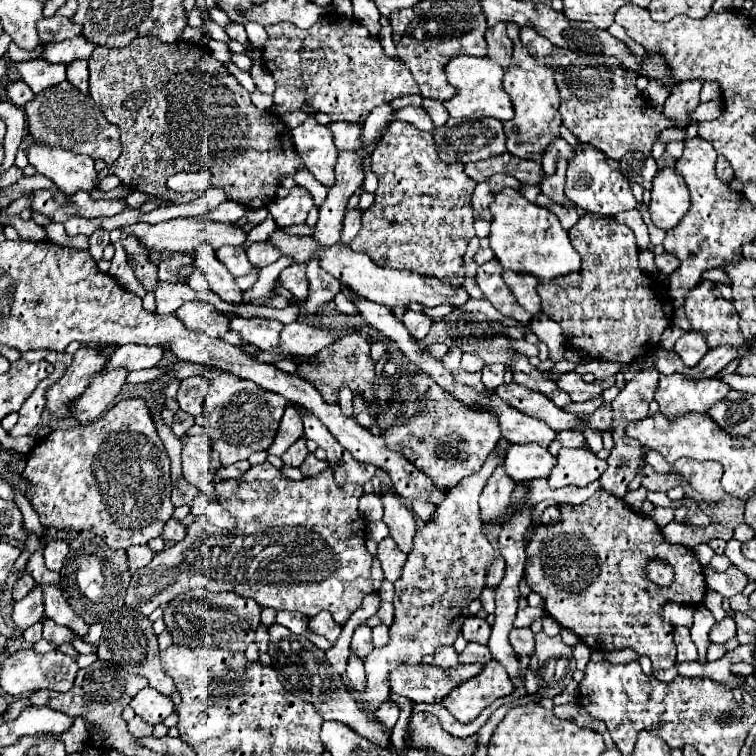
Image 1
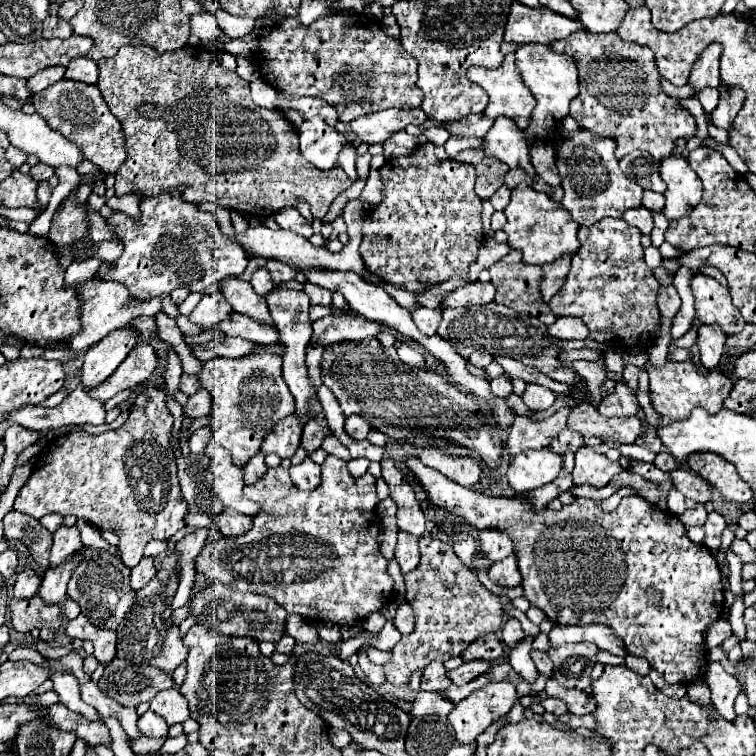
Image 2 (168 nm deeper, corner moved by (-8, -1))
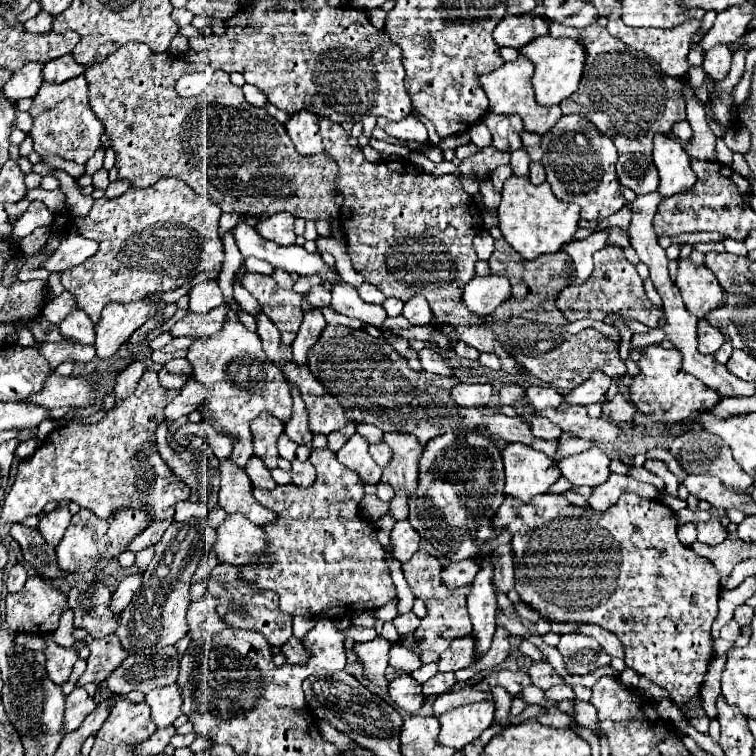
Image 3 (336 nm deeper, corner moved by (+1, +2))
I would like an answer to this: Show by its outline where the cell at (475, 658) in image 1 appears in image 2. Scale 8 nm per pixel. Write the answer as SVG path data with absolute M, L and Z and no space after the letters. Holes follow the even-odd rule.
M470 662L470 664L462 664L456 670L448 672L448 678L452 684L456 686L464 686L470 680L478 678L482 672L486 672L490 668L490 662Z

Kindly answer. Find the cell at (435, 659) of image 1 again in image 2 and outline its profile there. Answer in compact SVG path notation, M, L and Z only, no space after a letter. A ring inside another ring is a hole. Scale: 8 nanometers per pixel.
M432 662L424 670L420 690L426 690L426 692L442 692L448 686L450 686L450 680L446 678L446 670L444 670L442 662Z

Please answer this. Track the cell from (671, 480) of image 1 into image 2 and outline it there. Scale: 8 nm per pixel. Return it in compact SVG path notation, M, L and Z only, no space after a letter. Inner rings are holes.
M678 468L672 472L674 488L678 488L686 498L692 498L700 504L706 504L712 500L712 486L706 480L700 480L694 472L688 472L684 468Z

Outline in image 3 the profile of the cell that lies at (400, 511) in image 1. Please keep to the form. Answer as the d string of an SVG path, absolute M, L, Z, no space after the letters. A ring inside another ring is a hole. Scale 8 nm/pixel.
M385 433L383 441L391 447L391 461L383 469L381 483L387 483L395 493L403 491L407 501L411 501L417 485L417 463L423 453L423 447L413 435L405 433Z

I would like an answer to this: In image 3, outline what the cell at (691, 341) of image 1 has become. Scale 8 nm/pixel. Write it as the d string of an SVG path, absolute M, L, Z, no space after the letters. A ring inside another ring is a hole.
M705 319L699 321L699 353L711 355L723 345L723 341L725 337L717 327L709 325Z

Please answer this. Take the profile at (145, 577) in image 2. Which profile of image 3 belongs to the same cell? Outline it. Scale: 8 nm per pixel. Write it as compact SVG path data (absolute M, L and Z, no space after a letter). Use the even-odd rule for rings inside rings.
M135 573L135 575L127 575L115 589L113 593L113 599L111 599L111 611L113 613L121 613L127 603L131 601L133 593L137 591L137 587L141 585L141 573Z

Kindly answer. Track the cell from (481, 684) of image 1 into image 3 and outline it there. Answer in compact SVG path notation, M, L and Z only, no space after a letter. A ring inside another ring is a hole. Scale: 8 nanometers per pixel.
M475 701L471 705L463 705L459 709L443 713L439 717L439 745L463 749L467 743L475 741L487 727L491 727L493 713L493 701Z

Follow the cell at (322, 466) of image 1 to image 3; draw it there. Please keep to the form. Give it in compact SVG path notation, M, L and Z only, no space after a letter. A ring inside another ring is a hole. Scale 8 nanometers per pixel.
M295 459L291 463L293 463L293 469L291 469L293 483L301 485L301 487L313 485L313 481L315 481L315 469L313 469L313 465L309 461L299 461L299 459Z

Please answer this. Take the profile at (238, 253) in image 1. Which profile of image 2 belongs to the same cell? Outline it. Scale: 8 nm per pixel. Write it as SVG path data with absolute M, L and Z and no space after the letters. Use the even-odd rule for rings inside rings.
M178 186L174 192L142 198L138 222L124 212L114 212L106 218L108 226L122 240L124 252L120 260L100 264L96 272L98 280L116 280L130 290L132 298L144 302L170 294L176 288L204 292L216 280L240 276L246 270L248 260L244 248L222 234L212 210L202 210L182 200L182 192L184 186Z

